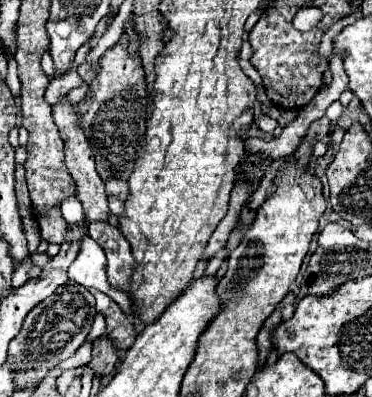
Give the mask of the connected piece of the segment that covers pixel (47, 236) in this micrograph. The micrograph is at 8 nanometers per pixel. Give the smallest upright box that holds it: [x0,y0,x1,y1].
[35,207,67,243]

